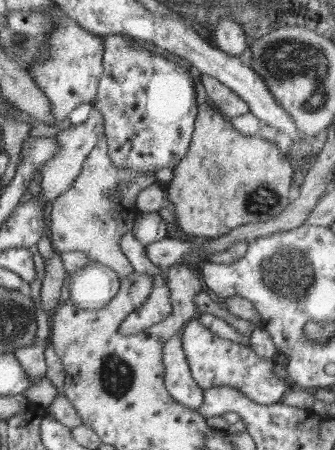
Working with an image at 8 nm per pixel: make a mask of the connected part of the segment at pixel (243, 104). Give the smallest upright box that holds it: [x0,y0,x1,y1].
[201,75,251,119]

